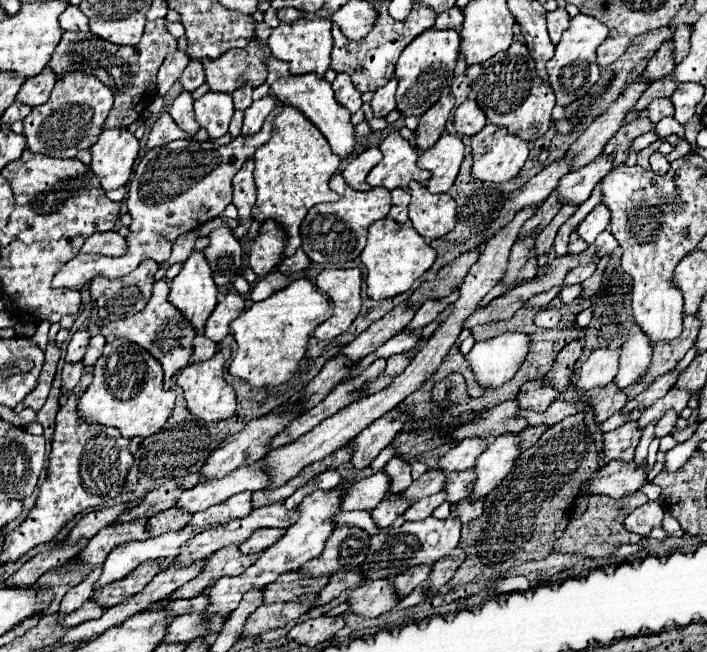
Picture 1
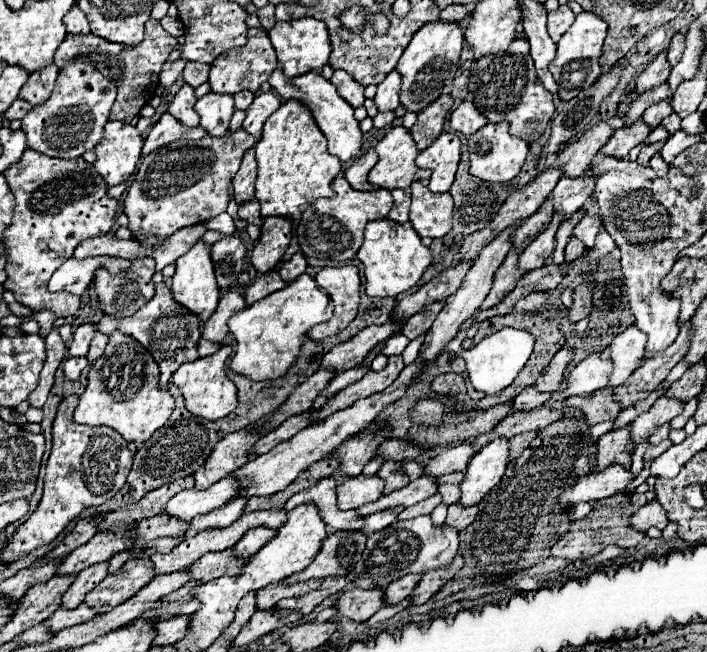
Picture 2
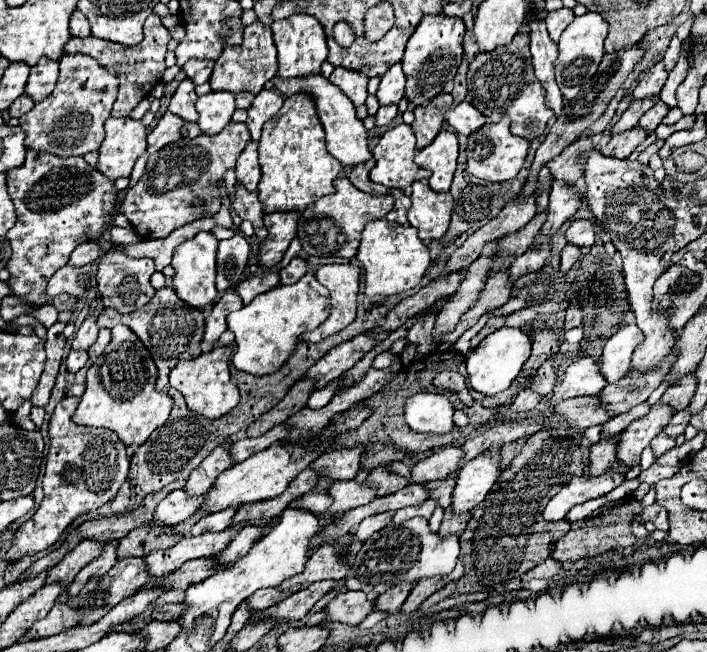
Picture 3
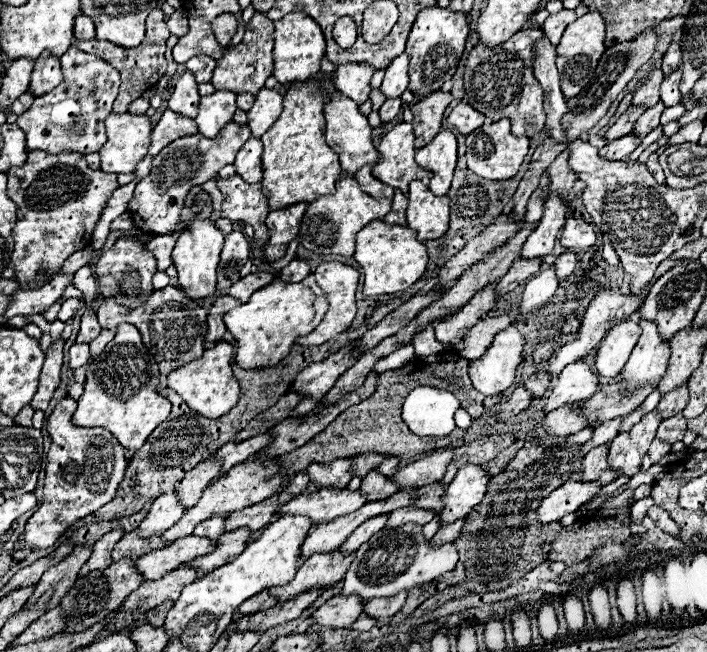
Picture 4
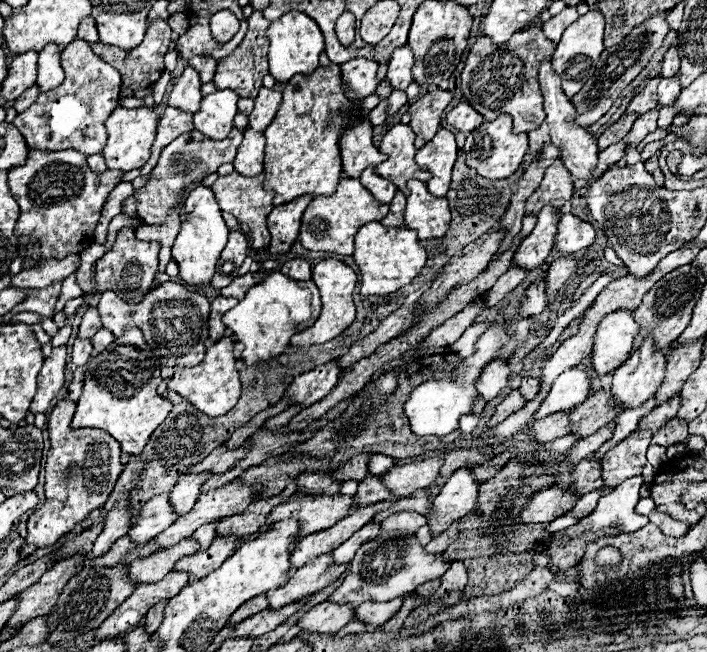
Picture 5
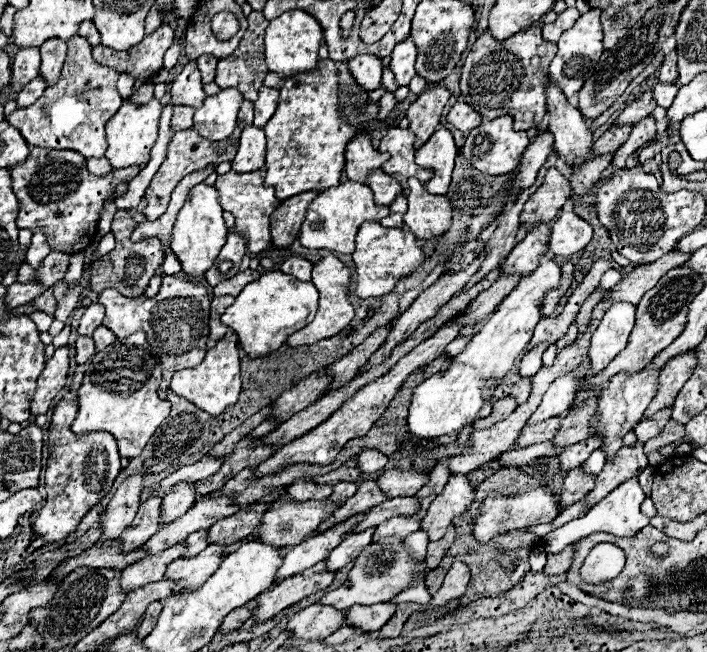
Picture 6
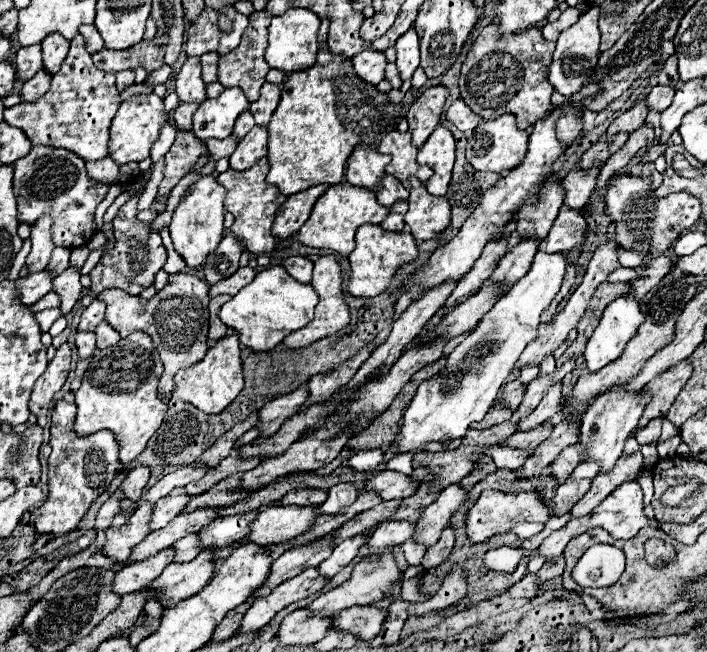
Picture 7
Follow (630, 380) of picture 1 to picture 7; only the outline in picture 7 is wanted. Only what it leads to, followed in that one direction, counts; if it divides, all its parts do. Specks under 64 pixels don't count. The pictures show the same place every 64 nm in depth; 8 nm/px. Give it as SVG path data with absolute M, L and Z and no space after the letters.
M618 296L616 300L612 300L604 308L600 324L586 344L584 358L588 370L598 372L600 368L616 360L642 322L644 316L640 312L638 300L628 296Z

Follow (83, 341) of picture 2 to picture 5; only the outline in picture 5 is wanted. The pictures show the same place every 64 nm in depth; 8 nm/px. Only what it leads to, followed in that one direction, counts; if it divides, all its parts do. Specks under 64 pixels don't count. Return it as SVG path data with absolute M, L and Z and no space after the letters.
M88 308L84 318L82 318L82 324L80 324L80 330L78 330L78 336L86 336L86 338L92 338L94 332L98 332L98 328L102 328L100 324L100 314L96 308Z

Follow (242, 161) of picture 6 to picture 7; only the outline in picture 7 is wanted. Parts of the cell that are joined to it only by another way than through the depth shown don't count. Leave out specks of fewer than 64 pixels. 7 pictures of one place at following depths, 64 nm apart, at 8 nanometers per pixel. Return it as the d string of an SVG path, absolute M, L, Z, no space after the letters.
M254 126L236 146L236 150L230 156L232 168L250 168L256 164L258 158L266 156L268 152L268 128L266 126Z

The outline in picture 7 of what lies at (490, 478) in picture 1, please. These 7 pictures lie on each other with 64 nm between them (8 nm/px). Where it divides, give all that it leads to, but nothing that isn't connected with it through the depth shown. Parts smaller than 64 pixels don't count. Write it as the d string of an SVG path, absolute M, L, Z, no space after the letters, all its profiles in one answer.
M450 484L446 486L438 498L424 508L424 512L420 514L418 522L416 522L416 530L414 530L414 542L422 544L426 548L430 548L432 544L438 542L438 536L442 534L442 528L448 526L450 516L454 514L454 510L458 510L464 500L466 500L466 490L460 488L460 484Z

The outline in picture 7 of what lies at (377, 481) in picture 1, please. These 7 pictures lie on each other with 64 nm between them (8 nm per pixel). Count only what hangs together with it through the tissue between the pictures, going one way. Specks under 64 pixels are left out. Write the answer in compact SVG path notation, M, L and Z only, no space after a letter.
M268 506L266 510L258 512L258 516L252 520L250 532L244 542L252 542L258 546L282 544L310 528L312 520L318 518L318 514L320 512L316 512L316 506L306 508Z

